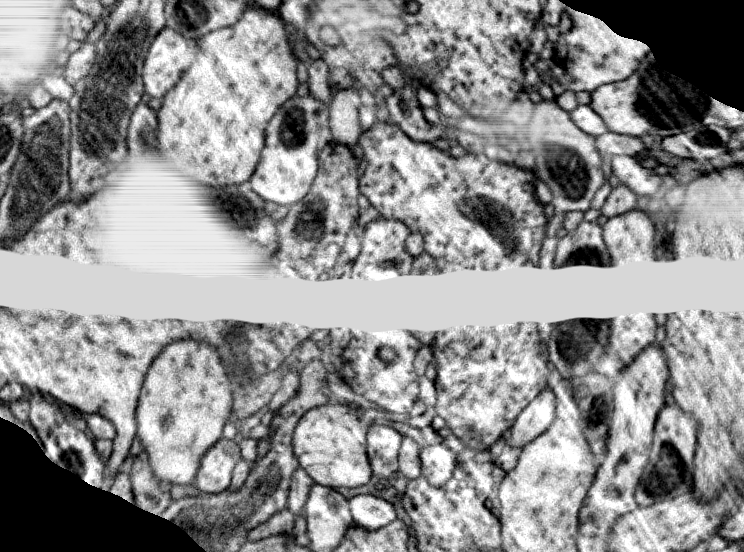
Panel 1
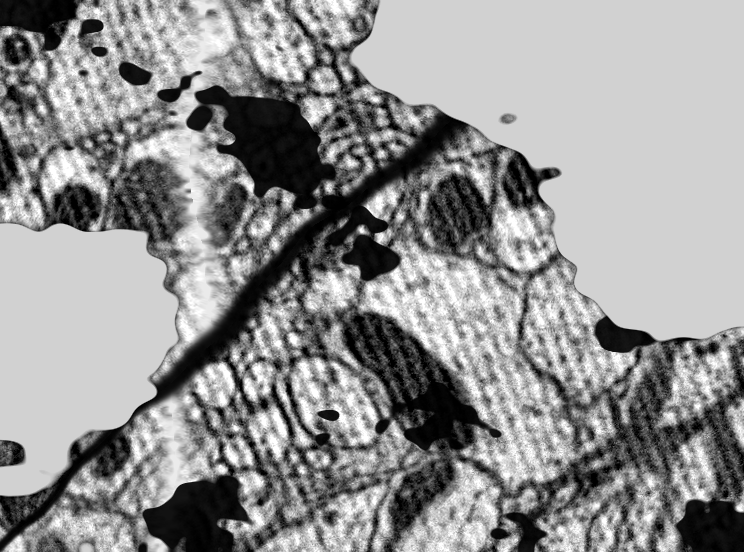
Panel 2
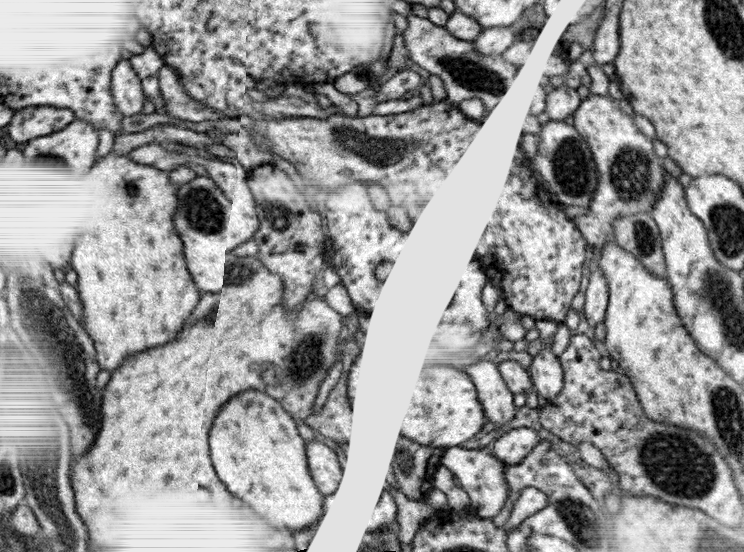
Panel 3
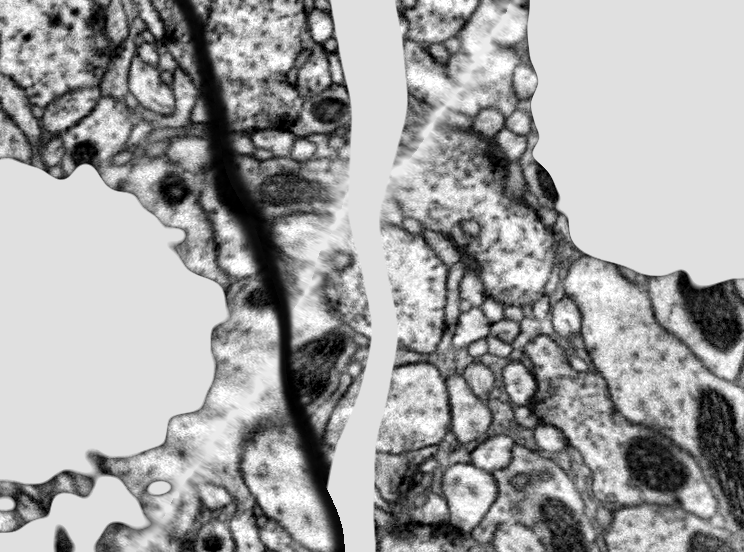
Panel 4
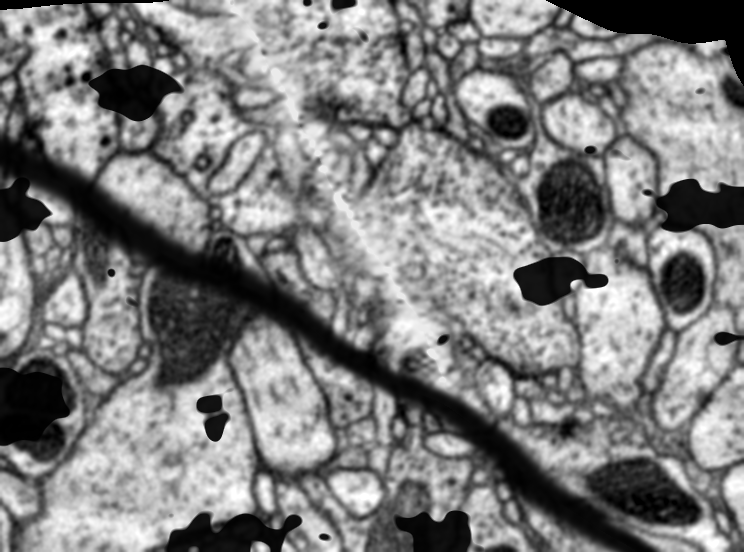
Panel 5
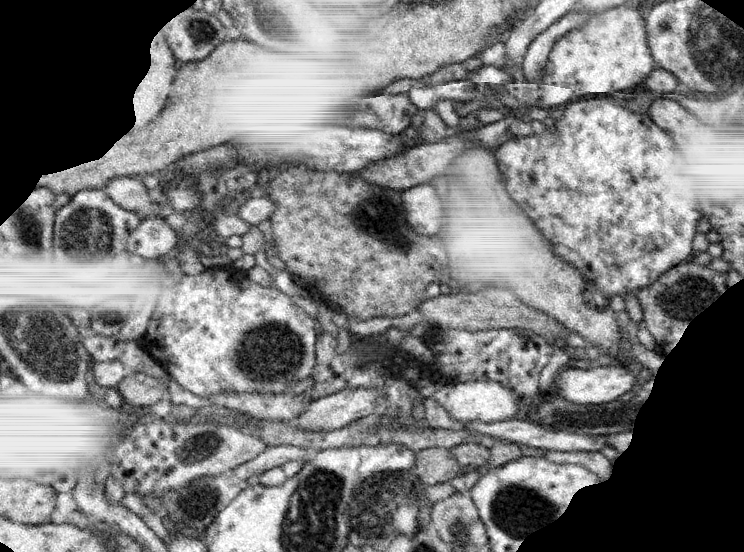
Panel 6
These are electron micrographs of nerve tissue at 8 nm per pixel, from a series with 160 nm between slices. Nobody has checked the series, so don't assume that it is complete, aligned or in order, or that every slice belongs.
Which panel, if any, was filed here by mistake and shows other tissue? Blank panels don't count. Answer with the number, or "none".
6

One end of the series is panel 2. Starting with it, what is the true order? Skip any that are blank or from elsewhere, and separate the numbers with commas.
2, 4, 3, 1, 5

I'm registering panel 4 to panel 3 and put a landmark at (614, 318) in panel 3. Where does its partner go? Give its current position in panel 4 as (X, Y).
(593, 318)

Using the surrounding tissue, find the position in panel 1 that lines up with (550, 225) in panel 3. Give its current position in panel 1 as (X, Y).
(518, 350)

